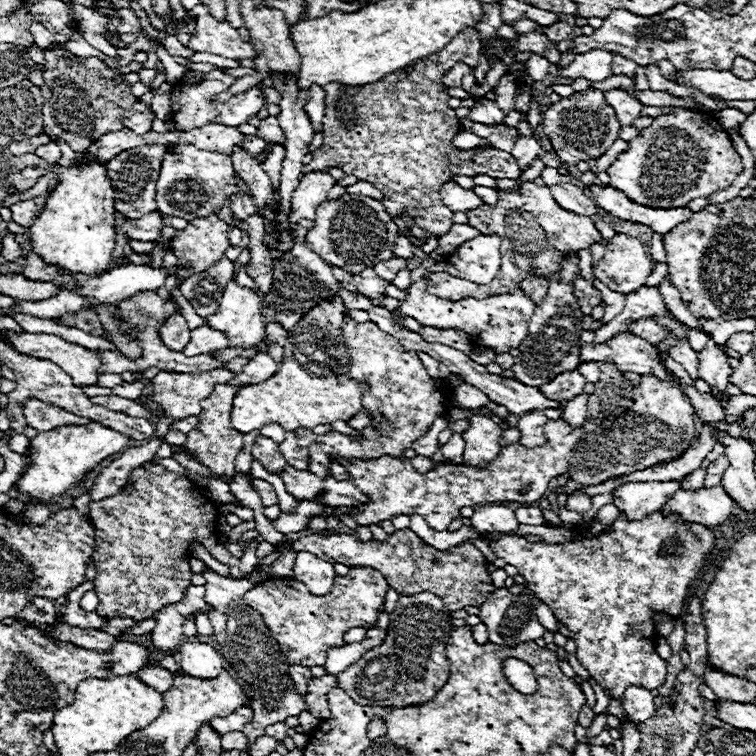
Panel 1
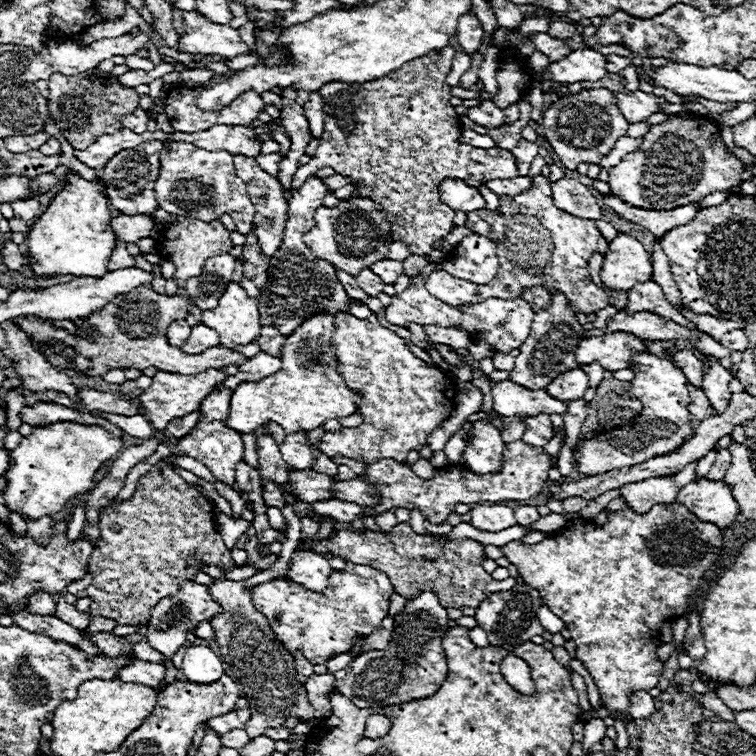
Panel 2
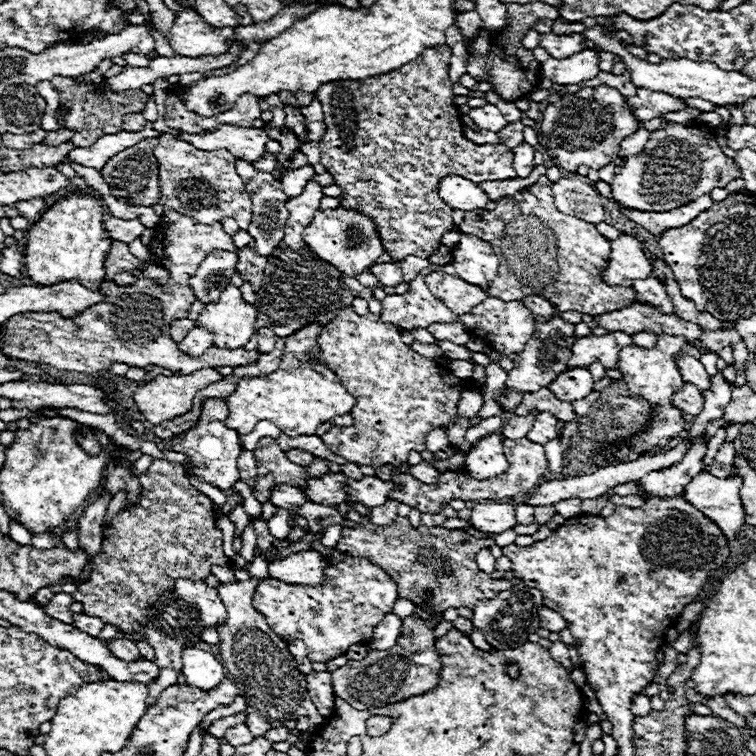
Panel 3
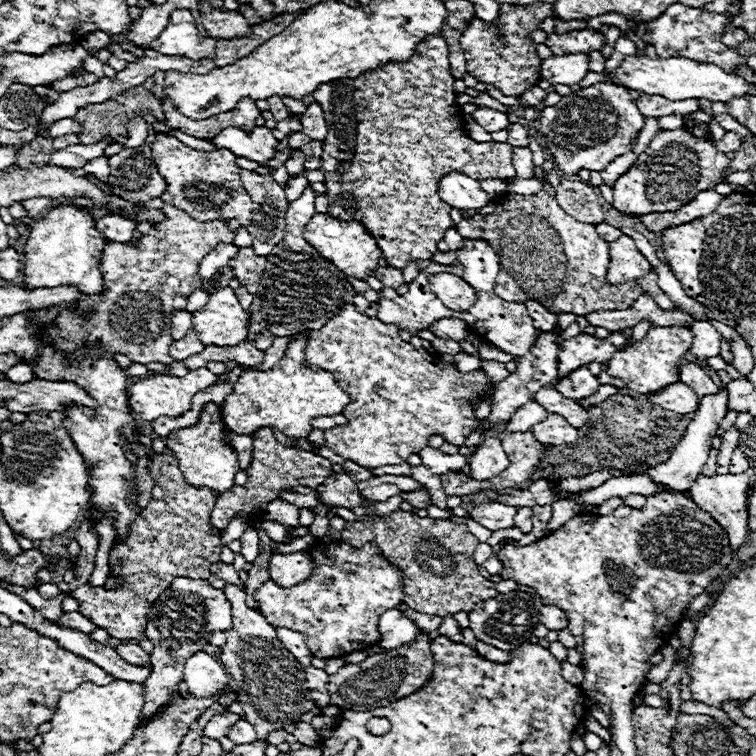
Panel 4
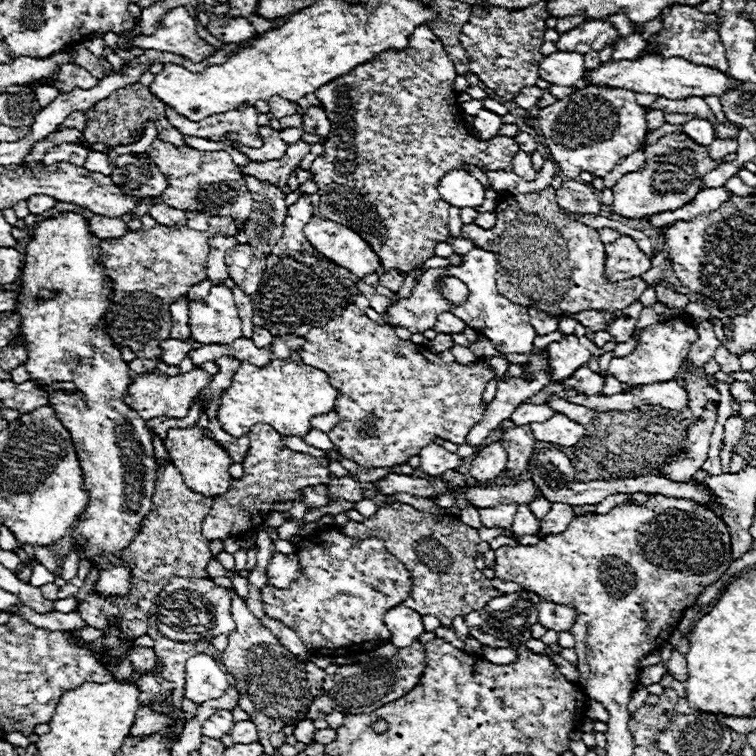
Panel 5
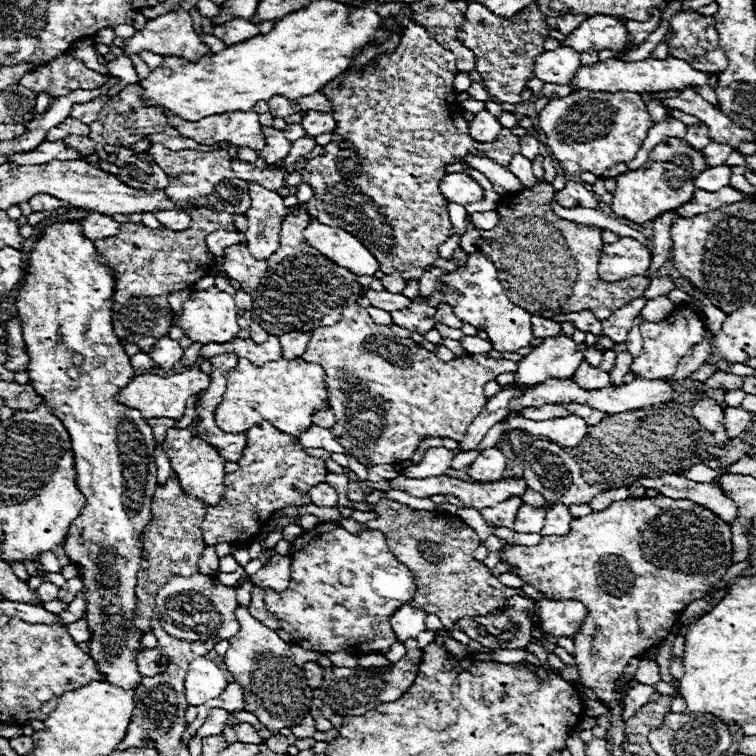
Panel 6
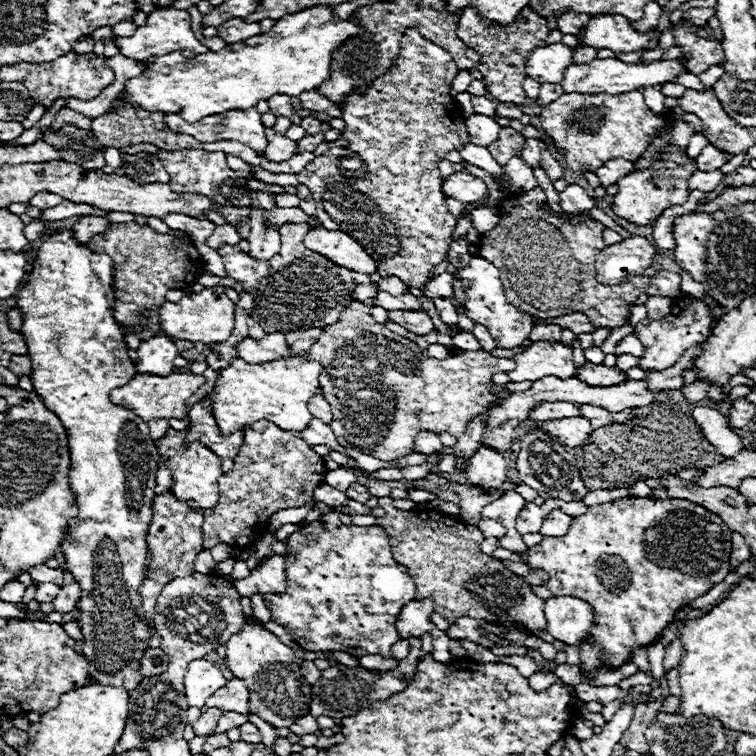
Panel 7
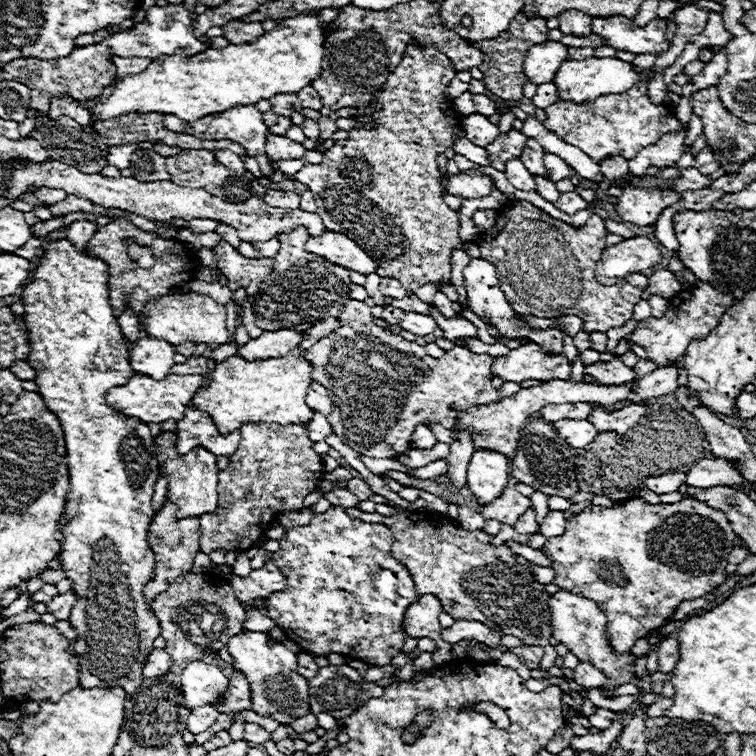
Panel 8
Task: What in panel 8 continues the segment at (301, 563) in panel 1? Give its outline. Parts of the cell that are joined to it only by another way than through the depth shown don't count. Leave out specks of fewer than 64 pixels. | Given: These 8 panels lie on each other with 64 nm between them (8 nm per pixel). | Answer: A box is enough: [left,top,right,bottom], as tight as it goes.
[228,560,286,608]

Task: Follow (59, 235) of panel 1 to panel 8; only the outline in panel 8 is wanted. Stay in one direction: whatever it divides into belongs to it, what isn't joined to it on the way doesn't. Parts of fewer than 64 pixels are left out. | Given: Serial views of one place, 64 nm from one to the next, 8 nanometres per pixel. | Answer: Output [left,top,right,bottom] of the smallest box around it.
[22,240,160,696]

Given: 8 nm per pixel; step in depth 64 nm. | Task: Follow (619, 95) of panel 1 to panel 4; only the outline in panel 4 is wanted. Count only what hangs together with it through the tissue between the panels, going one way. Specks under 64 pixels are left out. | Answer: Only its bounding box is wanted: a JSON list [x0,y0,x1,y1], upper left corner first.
[636,94,702,118]

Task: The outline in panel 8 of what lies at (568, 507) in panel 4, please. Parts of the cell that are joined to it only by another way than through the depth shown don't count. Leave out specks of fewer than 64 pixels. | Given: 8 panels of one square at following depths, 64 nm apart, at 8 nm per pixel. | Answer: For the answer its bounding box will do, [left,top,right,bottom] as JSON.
[540,510,566,538]

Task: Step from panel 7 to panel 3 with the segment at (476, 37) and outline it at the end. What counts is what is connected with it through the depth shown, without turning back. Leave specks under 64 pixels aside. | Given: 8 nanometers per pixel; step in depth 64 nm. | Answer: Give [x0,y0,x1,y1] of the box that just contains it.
[468,2,560,102]

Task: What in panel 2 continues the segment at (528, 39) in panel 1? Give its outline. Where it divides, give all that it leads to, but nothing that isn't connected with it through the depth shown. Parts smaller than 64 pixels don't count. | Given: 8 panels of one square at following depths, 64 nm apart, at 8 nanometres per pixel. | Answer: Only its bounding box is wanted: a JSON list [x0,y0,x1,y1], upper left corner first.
[532,32,572,60]

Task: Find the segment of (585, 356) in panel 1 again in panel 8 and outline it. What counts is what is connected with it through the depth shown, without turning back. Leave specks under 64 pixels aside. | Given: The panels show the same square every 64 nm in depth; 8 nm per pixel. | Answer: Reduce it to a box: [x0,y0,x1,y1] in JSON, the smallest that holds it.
[492,344,570,382]

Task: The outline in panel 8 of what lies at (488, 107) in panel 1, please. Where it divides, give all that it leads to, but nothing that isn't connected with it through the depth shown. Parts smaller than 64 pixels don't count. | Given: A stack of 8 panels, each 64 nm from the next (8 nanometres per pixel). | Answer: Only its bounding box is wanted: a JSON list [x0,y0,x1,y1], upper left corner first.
[462,114,498,146]

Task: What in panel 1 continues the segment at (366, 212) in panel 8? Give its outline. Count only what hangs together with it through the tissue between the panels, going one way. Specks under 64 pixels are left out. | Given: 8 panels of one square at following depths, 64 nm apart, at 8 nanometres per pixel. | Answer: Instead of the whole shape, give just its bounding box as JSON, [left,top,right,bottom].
[302,28,522,246]

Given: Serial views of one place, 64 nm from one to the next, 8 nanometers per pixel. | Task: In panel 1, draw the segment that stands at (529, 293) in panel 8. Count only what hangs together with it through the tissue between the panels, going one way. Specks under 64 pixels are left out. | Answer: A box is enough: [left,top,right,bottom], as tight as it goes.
[426,178,606,315]

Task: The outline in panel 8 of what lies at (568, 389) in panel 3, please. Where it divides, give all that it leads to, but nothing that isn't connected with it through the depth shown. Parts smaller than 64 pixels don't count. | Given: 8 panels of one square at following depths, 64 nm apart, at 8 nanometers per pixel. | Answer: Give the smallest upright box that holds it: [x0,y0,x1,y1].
[584,356,636,386]

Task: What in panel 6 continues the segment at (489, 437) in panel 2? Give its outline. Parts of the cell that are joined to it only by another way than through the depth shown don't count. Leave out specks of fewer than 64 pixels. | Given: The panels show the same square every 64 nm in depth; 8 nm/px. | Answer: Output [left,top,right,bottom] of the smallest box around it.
[468,448,506,482]

